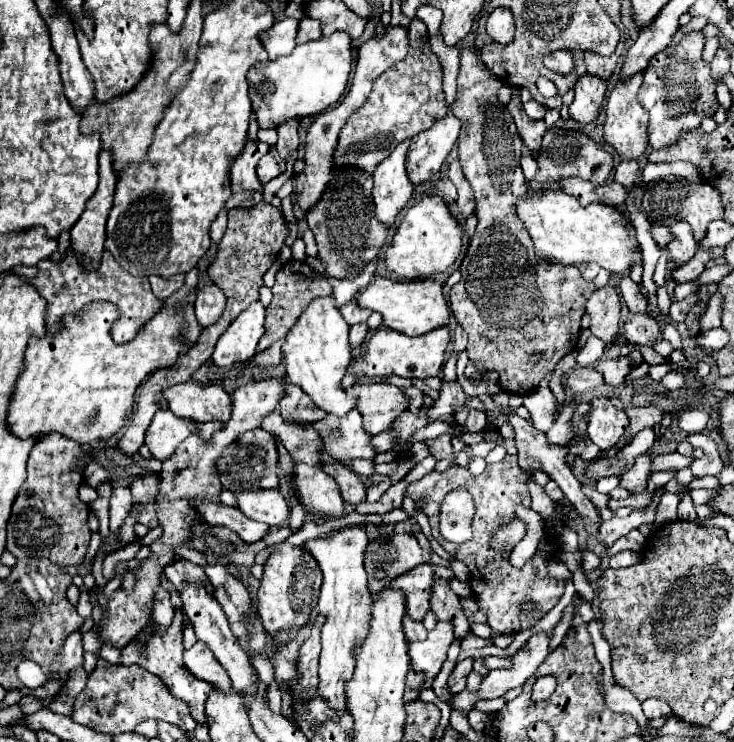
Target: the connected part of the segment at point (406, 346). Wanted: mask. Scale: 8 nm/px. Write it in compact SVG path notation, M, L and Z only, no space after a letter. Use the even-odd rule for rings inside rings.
M438 328L432 330L424 336L410 338L406 334L400 334L396 330L378 330L370 340L368 340L368 352L364 354L362 360L358 360L350 370L352 372L362 372L366 376L402 376L402 378L430 378L438 376L444 364L444 354L450 342L450 332L448 328Z

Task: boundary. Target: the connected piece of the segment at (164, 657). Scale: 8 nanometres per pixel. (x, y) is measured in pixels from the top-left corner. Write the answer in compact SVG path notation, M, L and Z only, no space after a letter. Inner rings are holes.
M176 612L172 626L164 628L164 626L154 624L154 628L150 632L140 636L136 642L124 646L120 650L120 664L138 664L138 666L144 666L148 672L156 674L168 686L168 690L174 698L188 704L188 708L192 710L192 718L198 724L208 724L204 702L208 700L208 690L212 690L212 686L210 686L210 682L192 678L192 674L188 674L188 670L184 670L182 652L184 652L184 648L182 648L182 614Z

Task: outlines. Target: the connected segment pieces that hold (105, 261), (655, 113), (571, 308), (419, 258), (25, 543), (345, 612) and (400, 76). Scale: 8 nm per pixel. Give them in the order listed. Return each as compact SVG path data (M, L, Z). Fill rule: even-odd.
M68 250L66 260L62 260L62 262L42 260L40 264L36 264L36 268L38 268L38 272L34 278L26 278L26 276L20 276L20 278L24 282L36 286L40 296L44 296L44 300L48 302L48 314L44 316L48 334L58 334L62 330L62 320L66 314L76 314L90 302L110 302L120 310L120 318L112 324L110 334L116 344L124 344L124 342L130 342L130 338L136 338L136 334L142 330L142 326L150 318L154 318L154 314L158 314L162 310L162 300L152 294L148 278L130 276L126 270L122 270L122 266L112 258L112 254L108 250L102 256L100 268L92 270L92 272L84 272L80 268L80 262L74 258L72 250Z
M702 30L686 34L676 46L668 46L658 52L644 72L644 84L638 90L638 102L648 110L648 138L652 150L672 146L680 140L682 132L690 132L702 124L704 118L714 116L718 110L716 100L716 80L712 78L710 64L702 60L706 36Z
M464 48L460 56L458 72L458 94L454 100L454 114L464 122L458 138L458 158L466 180L470 182L476 196L478 226L470 238L470 246L462 260L462 278L450 290L450 308L458 324L468 332L466 354L474 362L484 362L486 370L498 372L498 384L506 394L526 396L538 388L540 380L554 370L554 366L576 348L580 336L580 318L584 314L584 304L596 290L594 282L586 282L578 268L556 268L544 266L536 268L536 262L546 262L534 254L532 238L520 218L516 218L516 198L524 198L528 192L526 178L520 168L522 138L516 132L510 112L498 102L498 88L502 82L482 64L472 48ZM538 354L538 362L530 362L530 356Z
M428 196L410 206L396 230L394 242L386 252L386 266L400 280L430 278L436 272L444 272L454 264L462 250L462 226L452 216L448 204L440 196Z
M50 434L34 444L28 458L28 478L20 488L12 516L8 520L6 550L16 558L48 558L54 564L80 566L84 562L90 528L88 528L88 504L78 500L78 486L84 480L80 470L72 470L72 464L82 456L80 444Z
M342 528L338 534L326 538L326 540L310 540L306 542L308 552L316 558L320 570L322 570L322 588L320 588L320 602L318 602L318 612L326 616L326 624L322 628L322 654L320 654L320 684L318 684L318 694L320 698L326 702L330 702L328 706L336 712L342 712L342 706L346 706L346 694L344 694L344 686L346 680L352 678L354 672L354 658L352 658L352 650L354 650L354 642L364 638L368 634L368 618L370 618L370 602L372 598L368 596L368 586L366 586L366 570L364 570L364 550L368 546L368 538L366 538L366 530L364 528Z
M428 42L424 48L410 48L408 56L394 66L390 66L384 74L374 80L372 92L366 102L346 120L342 126L338 144L332 154L334 170L358 166L364 174L372 174L372 170L388 158L388 154L404 140L410 140L422 130L428 130L436 120L442 120L446 114L444 90L442 90L442 66L436 54L432 54Z

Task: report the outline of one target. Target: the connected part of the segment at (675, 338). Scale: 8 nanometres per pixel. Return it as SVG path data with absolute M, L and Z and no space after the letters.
M666 324L662 332L662 339L671 343L674 349L684 352L681 344L681 337L678 331L671 324Z

